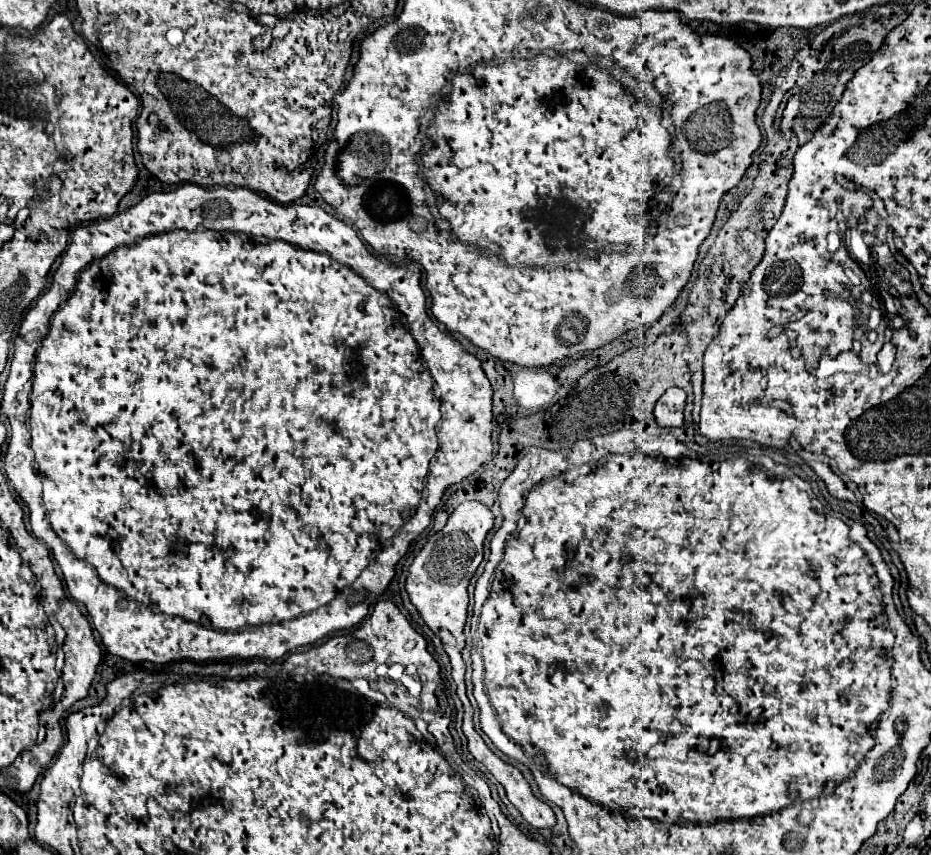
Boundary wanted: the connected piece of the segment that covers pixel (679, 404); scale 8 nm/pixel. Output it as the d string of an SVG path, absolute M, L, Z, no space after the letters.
M671 387L655 403L653 415L659 427L673 429L683 425L683 409L685 409L685 391L679 387Z

